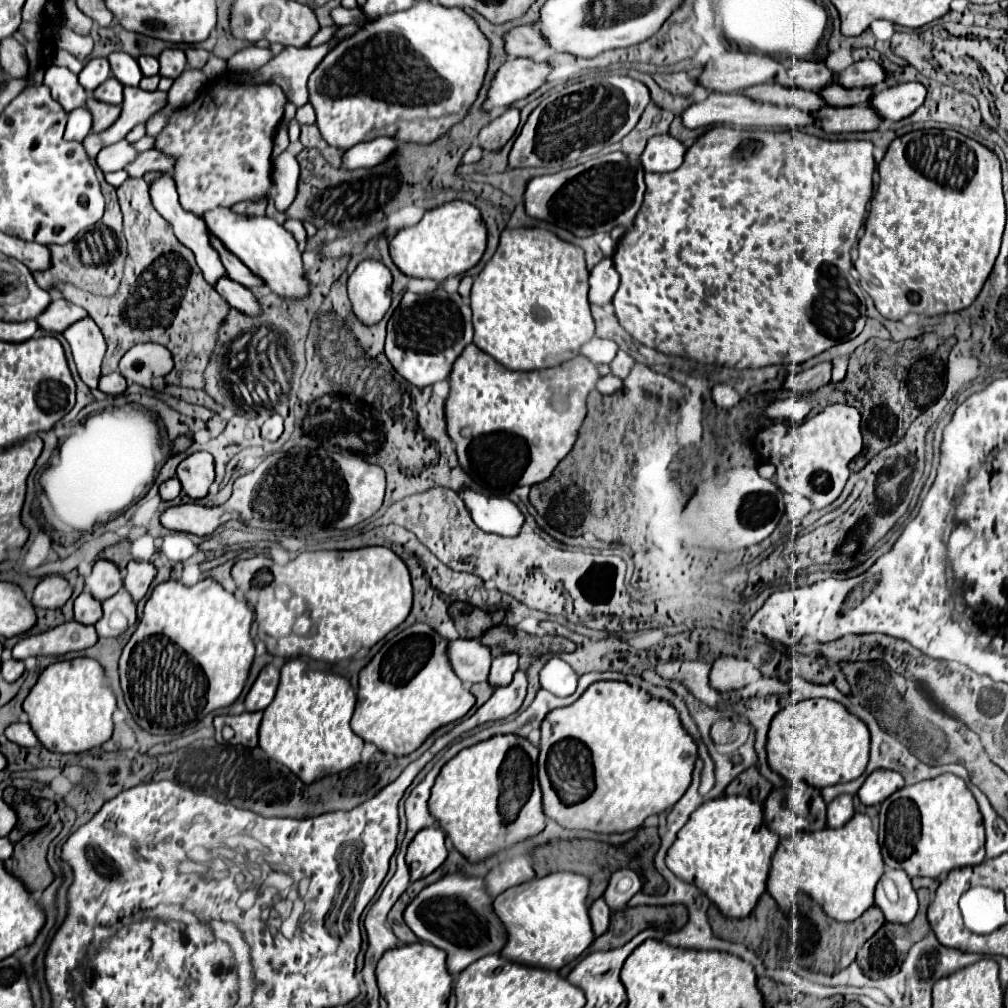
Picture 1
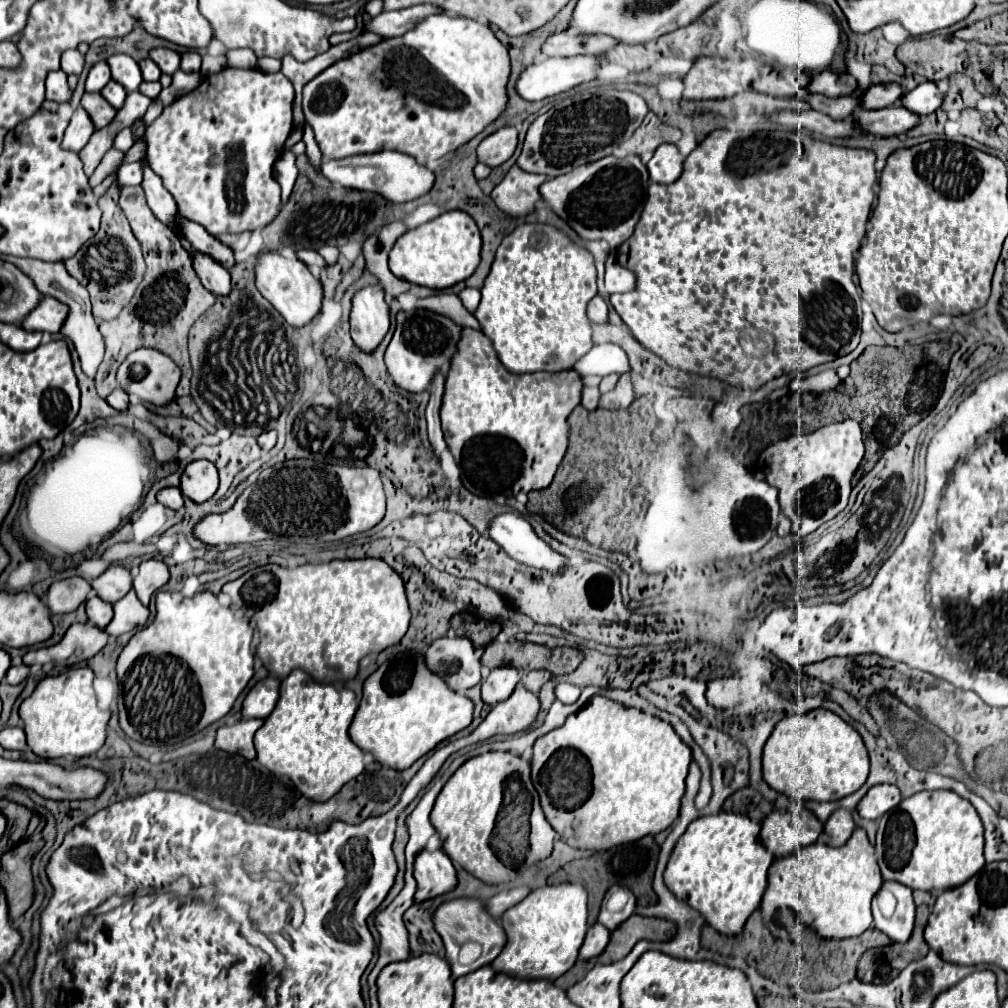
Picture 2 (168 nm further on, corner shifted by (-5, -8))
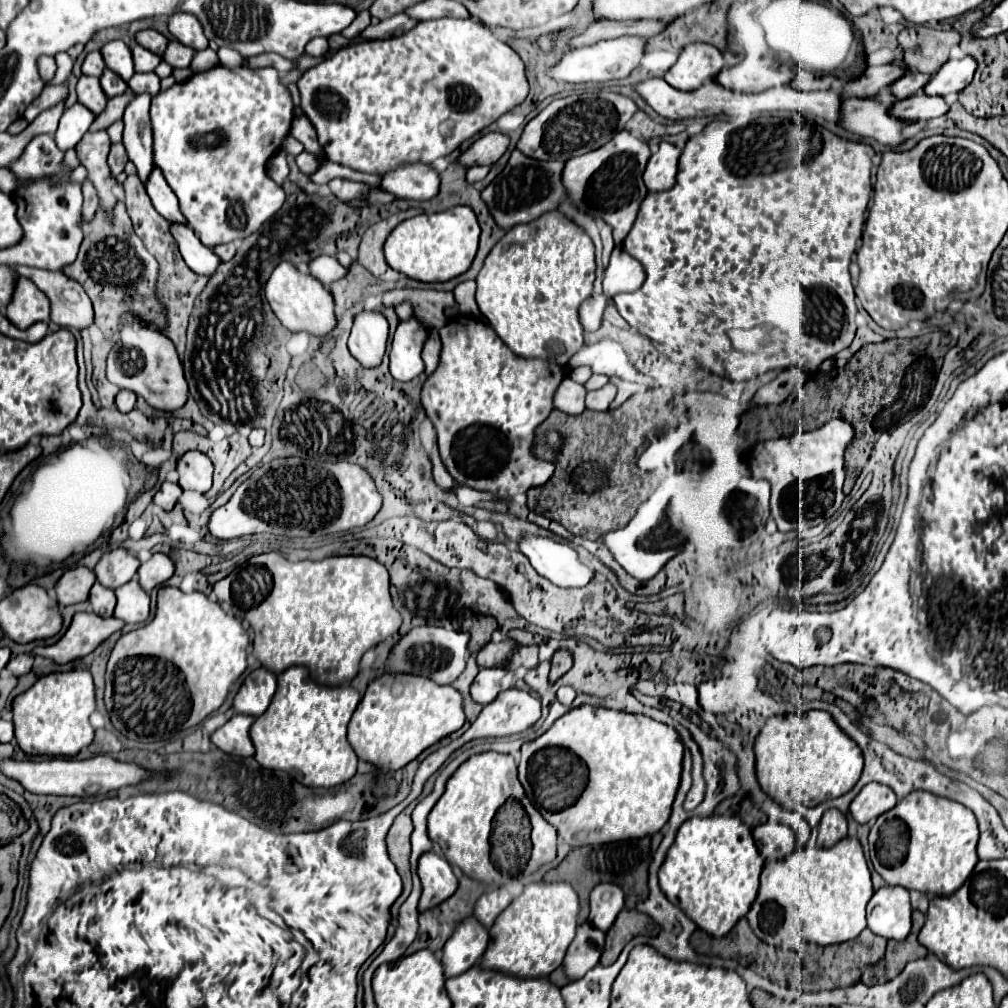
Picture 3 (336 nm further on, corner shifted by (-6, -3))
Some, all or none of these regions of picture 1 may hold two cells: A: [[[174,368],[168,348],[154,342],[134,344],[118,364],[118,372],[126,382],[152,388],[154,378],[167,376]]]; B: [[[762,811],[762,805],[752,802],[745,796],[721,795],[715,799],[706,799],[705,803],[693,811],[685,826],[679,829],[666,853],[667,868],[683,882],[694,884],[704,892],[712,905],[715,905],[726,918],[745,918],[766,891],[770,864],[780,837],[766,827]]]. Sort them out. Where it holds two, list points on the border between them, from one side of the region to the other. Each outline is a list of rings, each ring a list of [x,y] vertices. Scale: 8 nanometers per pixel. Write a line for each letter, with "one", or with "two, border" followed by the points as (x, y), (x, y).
A: one
B: one

